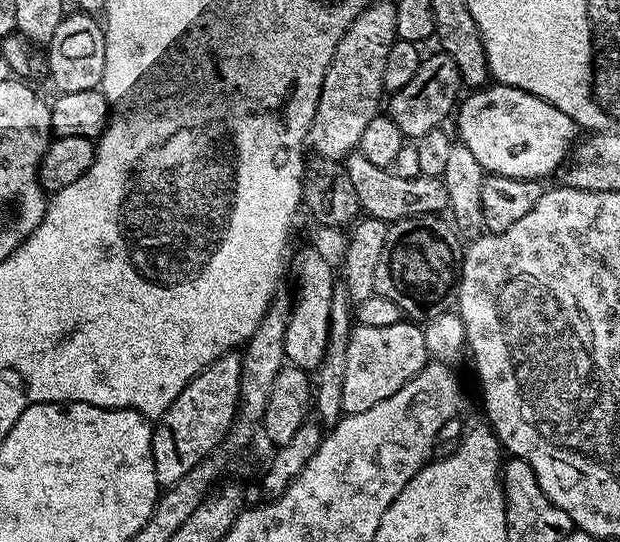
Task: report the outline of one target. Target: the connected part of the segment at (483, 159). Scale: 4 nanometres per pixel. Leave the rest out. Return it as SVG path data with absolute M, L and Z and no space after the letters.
M494 83L468 95L455 112L456 135L486 173L516 180L541 180L566 163L579 129L563 110L510 84Z

